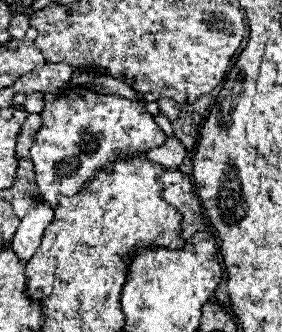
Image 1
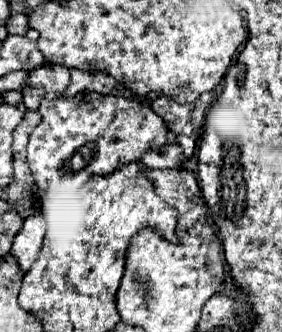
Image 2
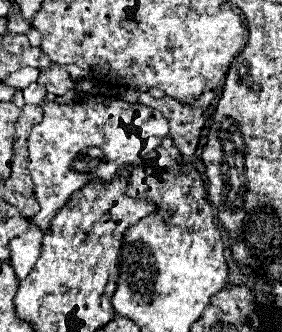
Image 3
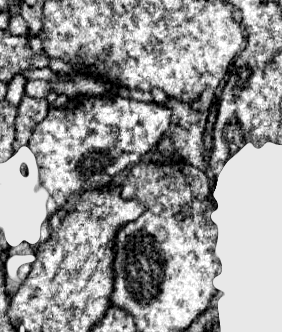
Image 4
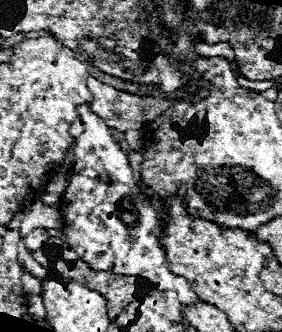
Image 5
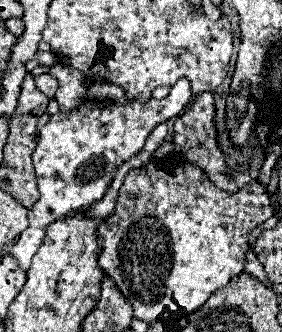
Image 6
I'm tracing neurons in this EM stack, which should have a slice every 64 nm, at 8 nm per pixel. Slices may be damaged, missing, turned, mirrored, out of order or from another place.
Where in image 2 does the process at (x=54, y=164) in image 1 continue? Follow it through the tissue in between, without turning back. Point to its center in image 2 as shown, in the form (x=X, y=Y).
(x=85, y=135)

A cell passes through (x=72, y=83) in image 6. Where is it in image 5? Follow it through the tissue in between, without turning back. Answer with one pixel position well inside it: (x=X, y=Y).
(x=37, y=214)

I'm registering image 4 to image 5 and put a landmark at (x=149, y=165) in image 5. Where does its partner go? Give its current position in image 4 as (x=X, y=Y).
(x=144, y=174)

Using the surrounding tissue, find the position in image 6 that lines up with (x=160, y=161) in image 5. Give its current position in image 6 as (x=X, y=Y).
(x=151, y=183)

